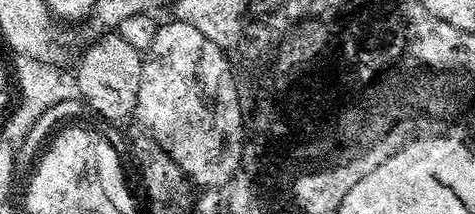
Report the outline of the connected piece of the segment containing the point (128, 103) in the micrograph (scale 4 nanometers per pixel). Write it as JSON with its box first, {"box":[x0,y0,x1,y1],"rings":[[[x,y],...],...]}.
{"box":[73,32,144,122],"rings":[[[107,32],[96,38],[99,39],[80,56],[79,67],[73,70],[77,85],[81,88],[81,99],[111,122],[127,117],[130,119],[135,113],[137,92],[141,88],[144,55],[126,40],[121,40],[117,32]]]}

